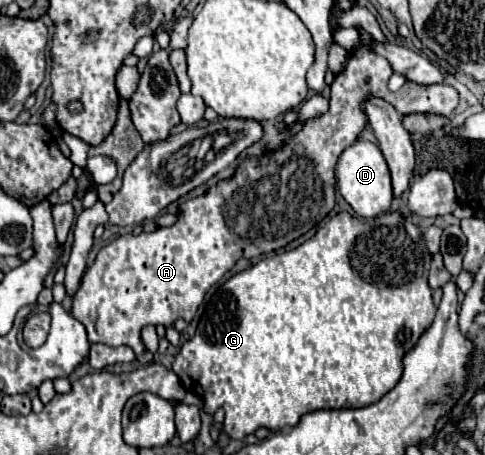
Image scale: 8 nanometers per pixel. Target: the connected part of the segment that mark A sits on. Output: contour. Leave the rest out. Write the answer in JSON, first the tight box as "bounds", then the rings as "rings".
{"bounds":[72,28,458,364],"rings":[[[356,28],[360,34],[360,46],[350,52],[346,68],[336,74],[330,86],[330,108],[326,114],[310,118],[302,124],[300,132],[296,132],[290,140],[280,144],[276,150],[266,152],[264,156],[248,156],[240,160],[232,178],[220,180],[210,186],[206,194],[186,200],[178,208],[176,224],[170,228],[158,228],[154,232],[142,232],[138,236],[124,234],[104,246],[94,262],[84,270],[80,288],[72,298],[72,314],[80,320],[88,332],[90,344],[106,344],[106,346],[130,346],[140,364],[150,364],[152,354],[142,342],[142,328],[146,326],[170,326],[176,318],[184,318],[190,322],[202,304],[210,286],[214,286],[222,276],[236,264],[240,258],[252,258],[260,254],[268,254],[284,248],[292,240],[306,234],[314,228],[332,208],[334,208],[334,192],[336,178],[334,166],[342,154],[342,150],[358,140],[362,130],[368,128],[368,116],[362,112],[362,102],[368,98],[382,98],[392,104],[400,116],[408,114],[440,114],[450,118],[458,106],[458,92],[448,84],[416,84],[406,82],[398,92],[388,90],[388,80],[392,76],[390,62],[376,54],[370,48],[374,40],[364,28]]]}

